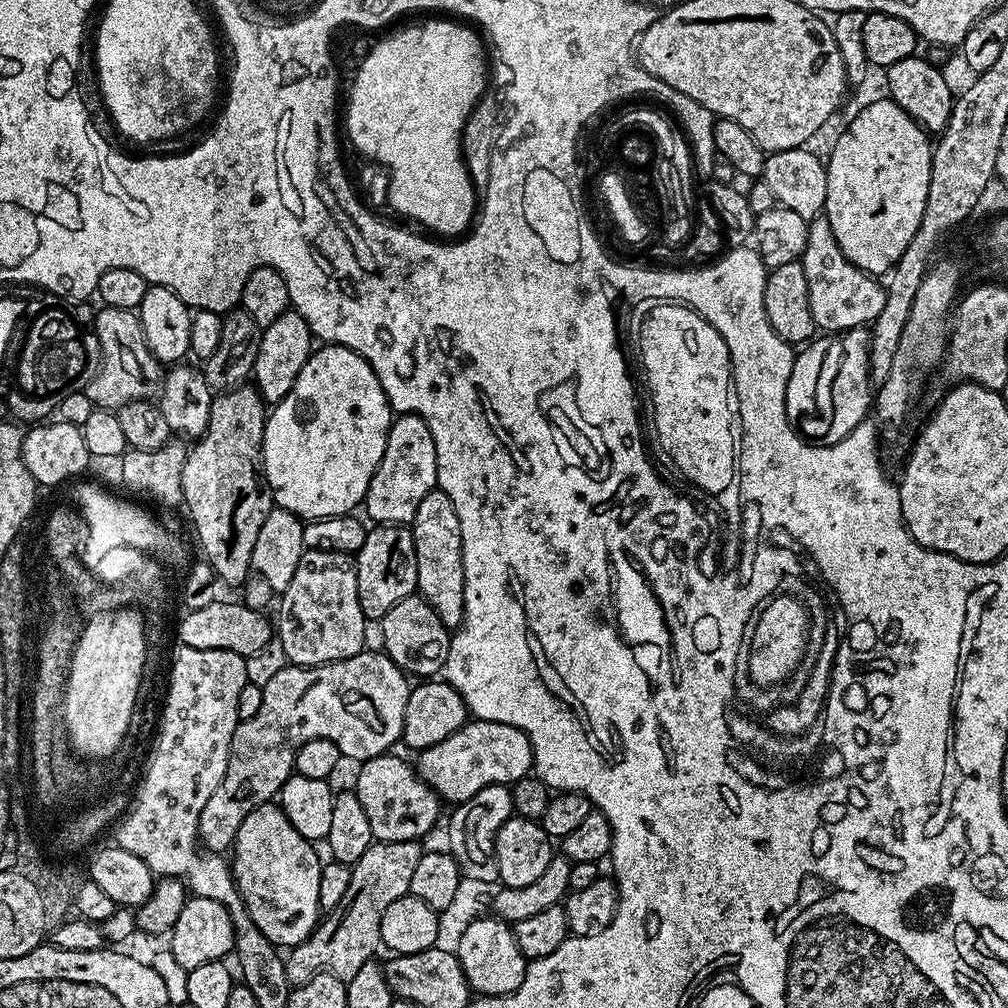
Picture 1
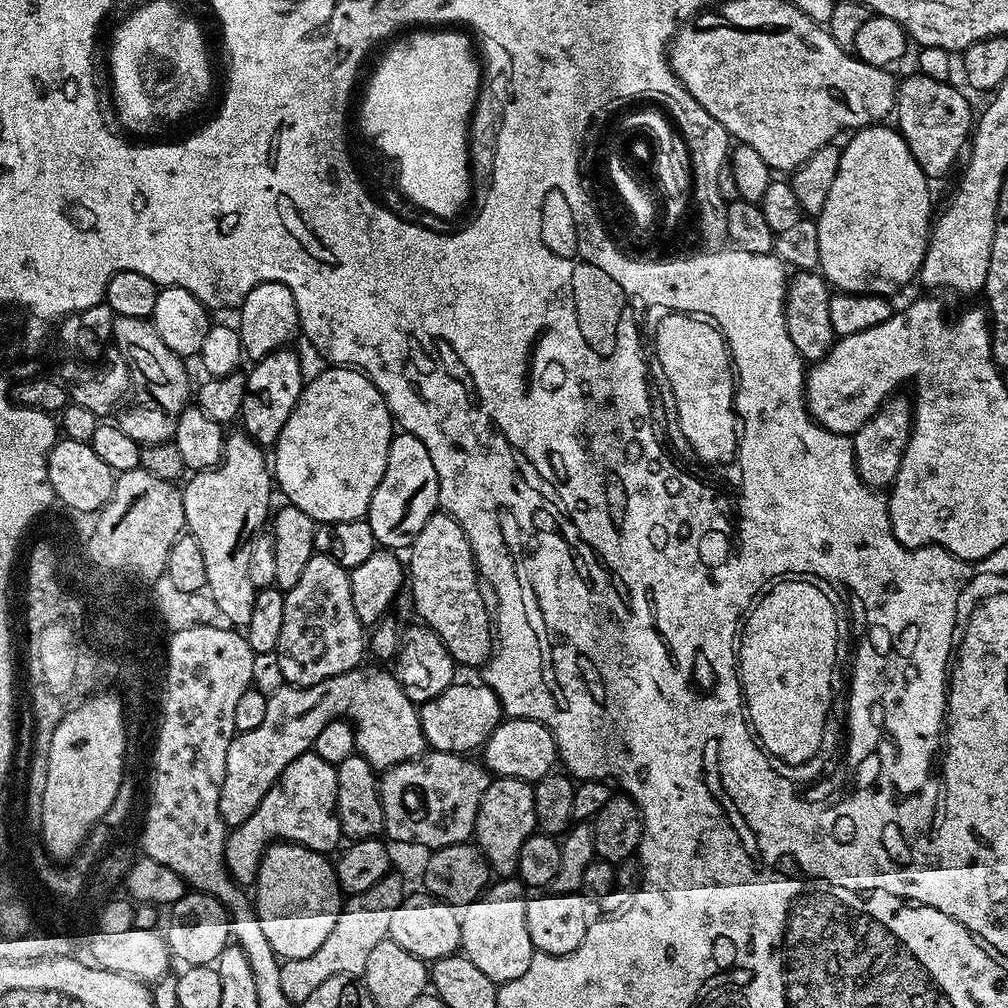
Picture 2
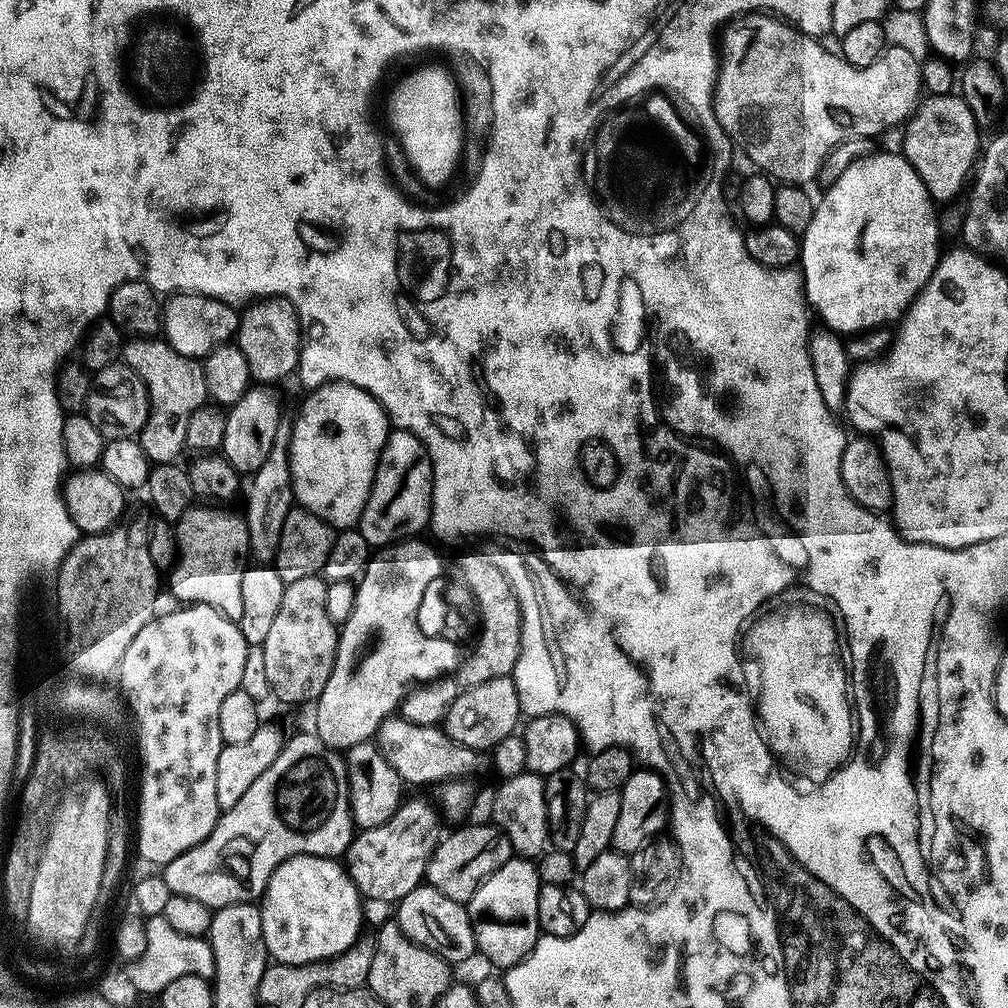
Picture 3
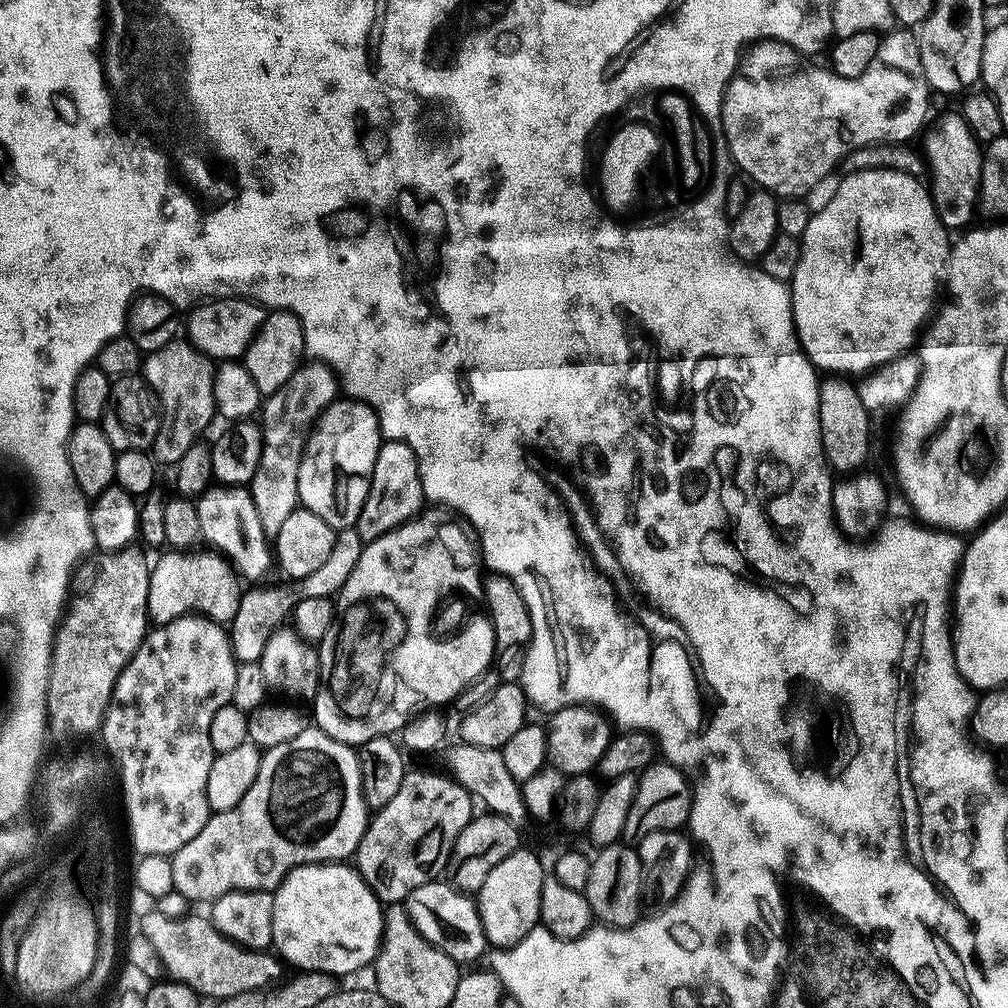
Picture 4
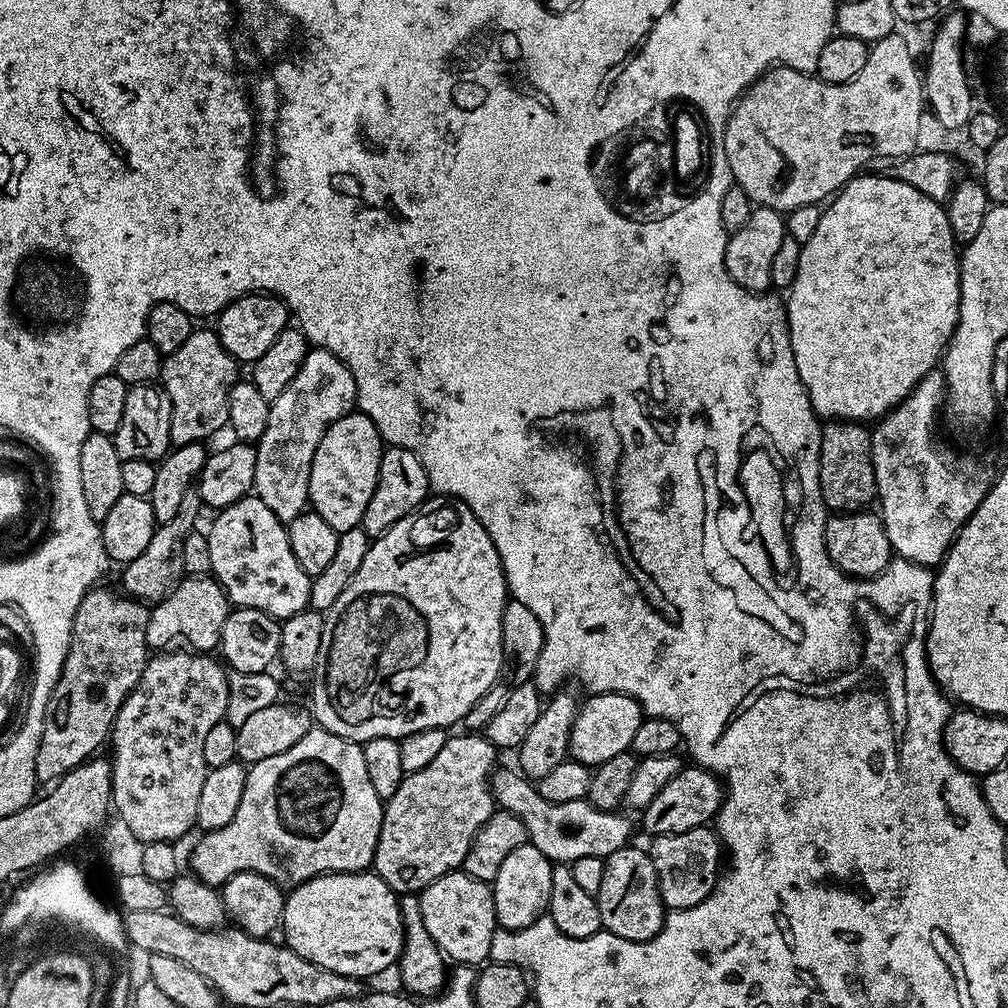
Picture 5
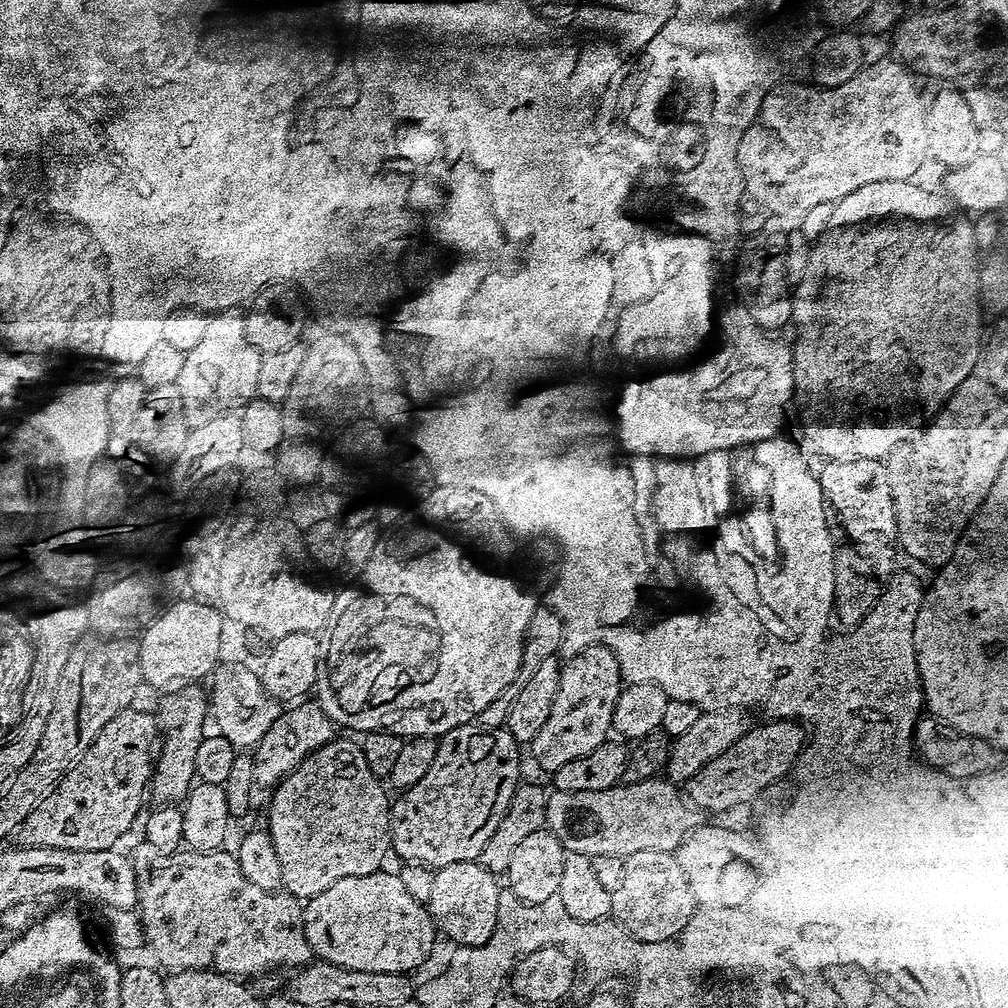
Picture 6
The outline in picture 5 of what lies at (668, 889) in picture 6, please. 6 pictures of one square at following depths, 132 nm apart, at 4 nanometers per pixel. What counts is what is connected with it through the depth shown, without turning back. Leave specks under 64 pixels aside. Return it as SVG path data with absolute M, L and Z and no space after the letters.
M625 846L604 857L602 884L595 897L598 902L600 927L618 938L634 942L653 940L664 928L666 909L660 891L658 876L654 874L654 862L643 847Z

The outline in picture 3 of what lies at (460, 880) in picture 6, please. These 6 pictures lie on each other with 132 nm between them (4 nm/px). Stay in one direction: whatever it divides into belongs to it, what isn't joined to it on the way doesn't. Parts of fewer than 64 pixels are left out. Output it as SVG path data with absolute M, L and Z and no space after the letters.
M421 886L410 890L410 894L406 894L395 905L394 923L402 934L406 934L406 938L453 965L470 959L476 952L476 939L467 907L446 898L446 894L442 894L437 888Z

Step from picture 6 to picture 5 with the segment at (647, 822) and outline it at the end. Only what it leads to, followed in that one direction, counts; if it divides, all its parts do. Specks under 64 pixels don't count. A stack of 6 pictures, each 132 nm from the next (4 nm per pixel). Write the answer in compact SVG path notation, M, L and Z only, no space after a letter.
M497 767L490 777L495 803L503 811L512 812L526 826L528 839L553 862L571 862L587 856L609 856L625 847L632 836L632 824L620 810L603 812L587 799L574 802L546 802L539 787L515 767Z

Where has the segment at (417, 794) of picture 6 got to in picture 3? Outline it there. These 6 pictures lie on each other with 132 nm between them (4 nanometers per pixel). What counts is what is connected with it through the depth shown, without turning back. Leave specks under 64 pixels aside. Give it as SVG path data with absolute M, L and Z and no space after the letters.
M405 799L382 826L365 828L353 835L346 853L346 871L361 897L398 902L410 890L421 887L437 839L436 816L438 820L437 811L435 814L424 801Z

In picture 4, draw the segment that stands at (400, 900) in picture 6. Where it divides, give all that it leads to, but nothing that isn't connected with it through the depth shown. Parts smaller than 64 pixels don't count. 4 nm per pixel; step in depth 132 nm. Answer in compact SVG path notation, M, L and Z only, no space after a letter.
M344 862L298 866L274 889L272 901L272 948L285 965L343 978L375 961L384 933L384 908L355 867Z

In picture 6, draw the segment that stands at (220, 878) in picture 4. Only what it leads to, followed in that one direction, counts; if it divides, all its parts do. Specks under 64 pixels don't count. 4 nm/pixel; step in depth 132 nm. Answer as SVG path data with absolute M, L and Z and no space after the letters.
M334 738L307 756L271 789L266 831L282 866L283 891L301 902L307 902L313 896L322 894L326 886L334 886L334 882L342 878L374 874L385 867L384 855L390 852L390 796L384 793L383 787L385 785L372 773L370 766L366 766L359 743L351 744L348 740Z

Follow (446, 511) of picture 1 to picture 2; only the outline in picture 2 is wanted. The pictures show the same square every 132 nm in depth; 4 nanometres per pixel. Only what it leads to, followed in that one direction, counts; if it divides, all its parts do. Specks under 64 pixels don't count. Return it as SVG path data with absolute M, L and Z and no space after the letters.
M437 510L432 513L430 518L426 518L426 524L422 526L422 530L418 530L418 534L413 538L410 547L407 549L406 555L406 584L410 589L412 587L412 604L416 607L416 612L421 621L428 625L430 630L434 630L434 634L438 634L438 638L442 638L442 646L446 646L446 650L452 655L452 659L456 661L457 665L468 668L479 669L481 666L488 663L489 656L494 651L494 620L490 615L490 608L484 605L484 596L480 593L482 589L482 580L476 571L476 559L472 557L472 547L466 538L466 534L462 530L462 526L458 523L453 516L448 515L443 510Z

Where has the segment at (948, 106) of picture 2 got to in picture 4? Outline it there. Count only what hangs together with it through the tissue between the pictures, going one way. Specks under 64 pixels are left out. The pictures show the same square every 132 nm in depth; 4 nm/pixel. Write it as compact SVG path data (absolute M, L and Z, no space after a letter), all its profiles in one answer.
M948 110L935 118L937 120L933 119L922 132L922 160L926 165L927 175L932 175L932 201L945 228L964 230L973 223L972 215L977 215L978 212L982 144L968 128L968 122L959 111Z

